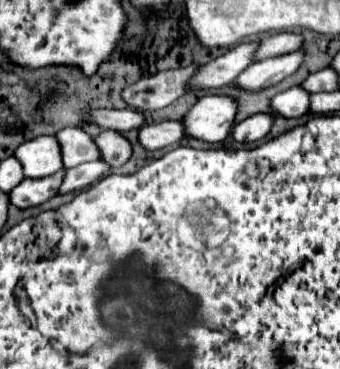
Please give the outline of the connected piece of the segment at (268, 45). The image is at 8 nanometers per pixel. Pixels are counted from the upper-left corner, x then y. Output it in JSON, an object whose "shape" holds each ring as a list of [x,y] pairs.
{"shape":[[[277,33],[277,35],[265,37],[265,39],[261,39],[261,43],[253,55],[253,61],[263,61],[269,57],[293,53],[301,47],[301,43],[303,43],[303,37],[295,35],[295,33]]]}

